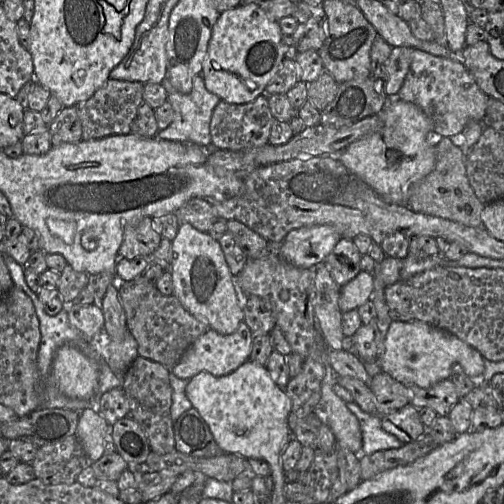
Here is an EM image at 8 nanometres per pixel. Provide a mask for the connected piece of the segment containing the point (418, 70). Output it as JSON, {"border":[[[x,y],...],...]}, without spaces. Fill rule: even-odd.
{"border":[[[412,48],[411,64],[410,64],[408,73],[405,77],[404,83],[400,91],[396,95],[396,98],[403,100],[405,102],[410,102],[417,105],[430,118],[430,120],[432,121],[434,125],[434,134],[439,137],[456,136],[462,133],[462,131],[468,125],[468,123],[472,121],[482,122],[482,120],[485,119],[487,108],[488,108],[488,96],[484,94],[483,91],[479,88],[474,78],[465,67],[463,61],[461,60],[461,54],[459,58],[452,59],[452,58],[436,56],[417,48]]]}

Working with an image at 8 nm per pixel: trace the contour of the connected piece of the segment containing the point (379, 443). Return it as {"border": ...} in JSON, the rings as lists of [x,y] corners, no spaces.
{"border":[[[355,402],[346,403],[355,414],[362,431],[362,447],[355,455],[360,460],[363,456],[377,451],[398,449],[403,444],[396,436],[387,433],[381,425],[381,415],[371,415],[362,411]]]}

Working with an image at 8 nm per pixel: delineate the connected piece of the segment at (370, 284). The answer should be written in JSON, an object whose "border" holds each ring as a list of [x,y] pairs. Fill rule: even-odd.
{"border":[[[368,269],[360,271],[351,281],[341,288],[339,307],[342,312],[357,310],[371,300],[374,292],[375,277]]]}

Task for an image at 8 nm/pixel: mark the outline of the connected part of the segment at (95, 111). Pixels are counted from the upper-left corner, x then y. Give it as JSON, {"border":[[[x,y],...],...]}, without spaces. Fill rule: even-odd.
{"border":[[[109,78],[91,98],[76,106],[82,124],[82,140],[88,141],[110,135],[129,134],[138,107],[143,101],[144,84]]]}

